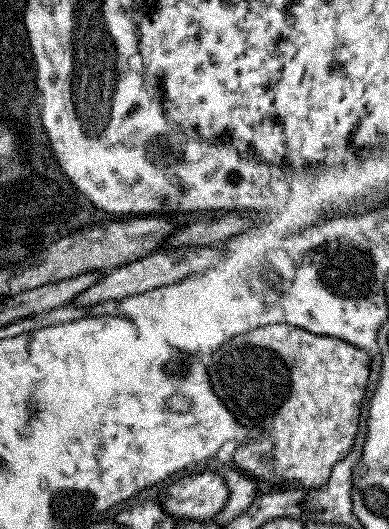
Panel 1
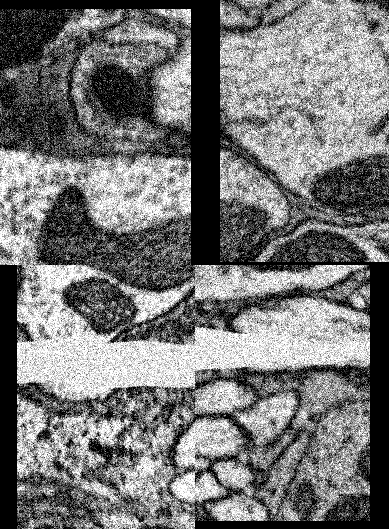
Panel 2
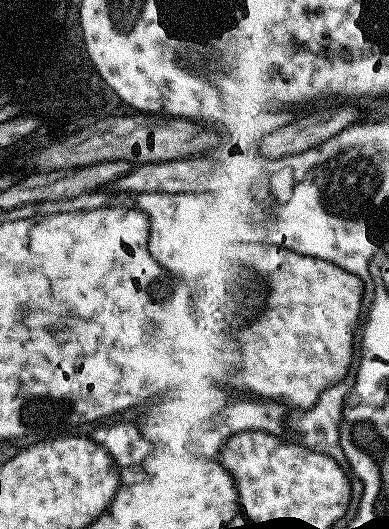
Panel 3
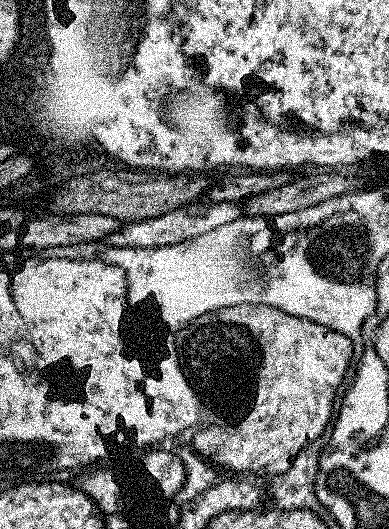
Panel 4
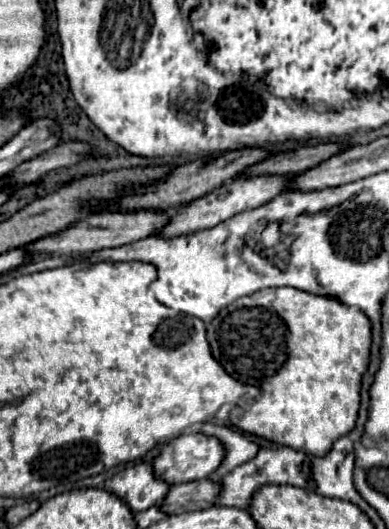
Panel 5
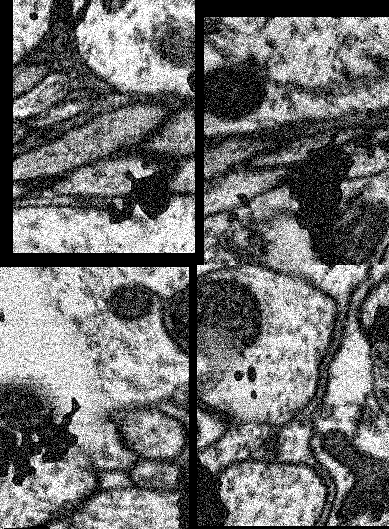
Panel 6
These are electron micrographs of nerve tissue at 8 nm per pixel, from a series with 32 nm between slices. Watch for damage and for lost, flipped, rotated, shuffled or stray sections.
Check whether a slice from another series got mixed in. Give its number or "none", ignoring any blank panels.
2

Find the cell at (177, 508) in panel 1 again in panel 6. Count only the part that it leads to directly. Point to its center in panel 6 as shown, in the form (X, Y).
(152, 435)

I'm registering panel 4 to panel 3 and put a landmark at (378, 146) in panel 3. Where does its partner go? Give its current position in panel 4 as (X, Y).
(361, 214)

